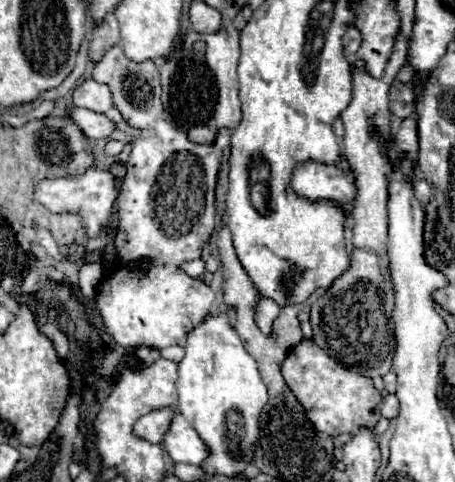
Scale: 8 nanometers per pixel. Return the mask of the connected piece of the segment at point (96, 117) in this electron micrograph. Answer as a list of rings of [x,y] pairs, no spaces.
[[[71,106],[67,114],[75,122],[75,126],[89,138],[109,138],[111,132],[115,130],[115,124],[103,114],[97,114],[79,106]]]

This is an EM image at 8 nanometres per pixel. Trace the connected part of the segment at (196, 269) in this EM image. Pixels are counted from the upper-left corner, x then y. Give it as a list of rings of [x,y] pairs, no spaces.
[[[197,258],[197,260],[191,260],[191,262],[181,264],[181,270],[187,272],[189,276],[193,276],[193,278],[199,278],[205,272],[205,262],[201,258]]]

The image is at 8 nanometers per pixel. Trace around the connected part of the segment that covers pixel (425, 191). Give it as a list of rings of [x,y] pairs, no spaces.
[[[415,180],[413,182],[413,192],[417,194],[417,200],[421,204],[427,204],[429,198],[431,198],[431,186],[425,180]]]

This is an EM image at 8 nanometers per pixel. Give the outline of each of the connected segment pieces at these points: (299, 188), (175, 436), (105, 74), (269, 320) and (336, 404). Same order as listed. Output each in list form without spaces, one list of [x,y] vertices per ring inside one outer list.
[[[305,162],[297,166],[291,184],[295,192],[305,198],[329,198],[339,202],[347,214],[353,210],[355,182],[351,172],[343,172],[335,166],[323,166],[317,162]]]
[[[181,414],[173,416],[169,430],[163,438],[163,448],[167,450],[173,462],[185,462],[197,466],[207,456],[203,440],[197,436],[193,426]]]
[[[113,46],[111,50],[105,52],[105,56],[97,62],[95,70],[93,70],[93,80],[107,84],[111,94],[113,94],[113,106],[123,114],[123,120],[127,120],[133,128],[149,128],[149,126],[157,126],[157,122],[161,122],[161,118],[169,118],[169,114],[163,108],[161,102],[161,78],[159,78],[159,70],[153,64],[153,60],[145,60],[141,64],[129,60],[121,46]]]
[[[265,298],[259,300],[257,312],[255,312],[255,322],[257,322],[257,326],[259,326],[265,334],[271,332],[271,324],[273,324],[273,320],[279,316],[279,310],[281,310],[281,308],[279,308],[273,300],[265,300]]]
[[[303,338],[293,346],[281,362],[281,372],[287,386],[307,412],[307,418],[319,432],[337,436],[343,432],[355,432],[357,428],[375,428],[381,418],[381,392],[373,386],[371,378],[357,374],[329,358],[313,340]]]

